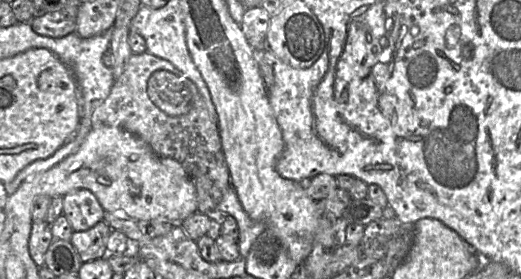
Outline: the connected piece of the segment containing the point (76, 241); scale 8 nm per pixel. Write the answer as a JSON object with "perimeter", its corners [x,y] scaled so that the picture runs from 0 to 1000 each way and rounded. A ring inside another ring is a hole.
{"perimeter":[[[194,789],[159,828],[140,828],[134,871],[146,892],[157,939],[200,921],[205,910],[203,871],[215,821]]]}

